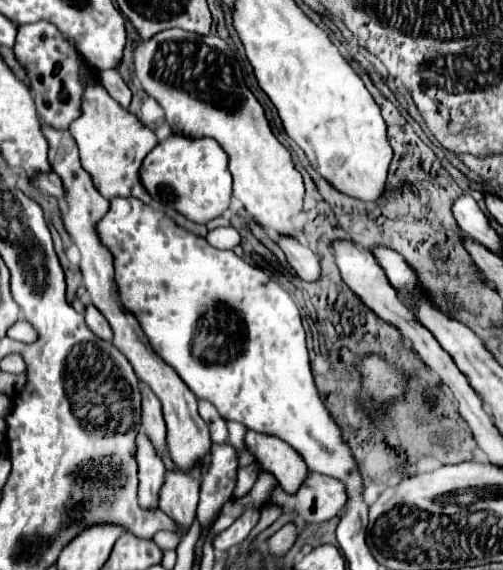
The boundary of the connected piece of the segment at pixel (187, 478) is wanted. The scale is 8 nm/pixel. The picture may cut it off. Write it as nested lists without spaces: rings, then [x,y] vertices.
[[[180,470],[166,474],[166,482],[160,494],[160,510],[176,522],[178,526],[176,536],[180,540],[188,534],[190,526],[196,520],[198,490],[200,490],[198,474],[182,474]]]

